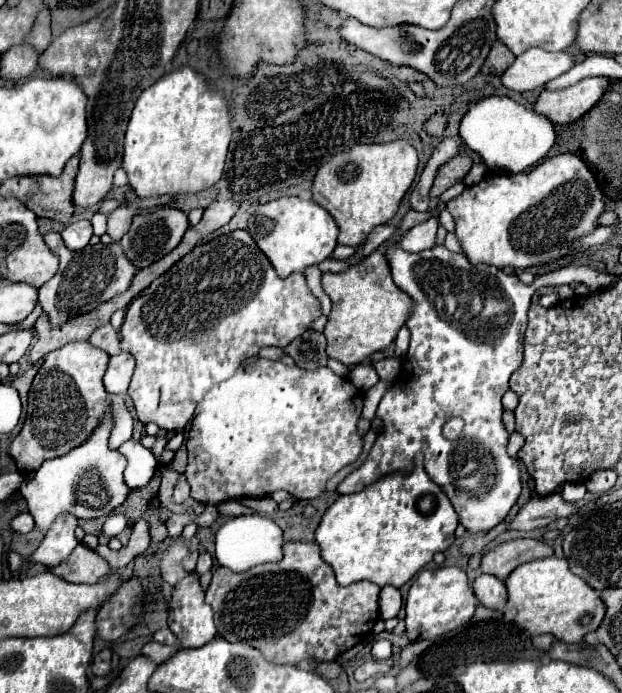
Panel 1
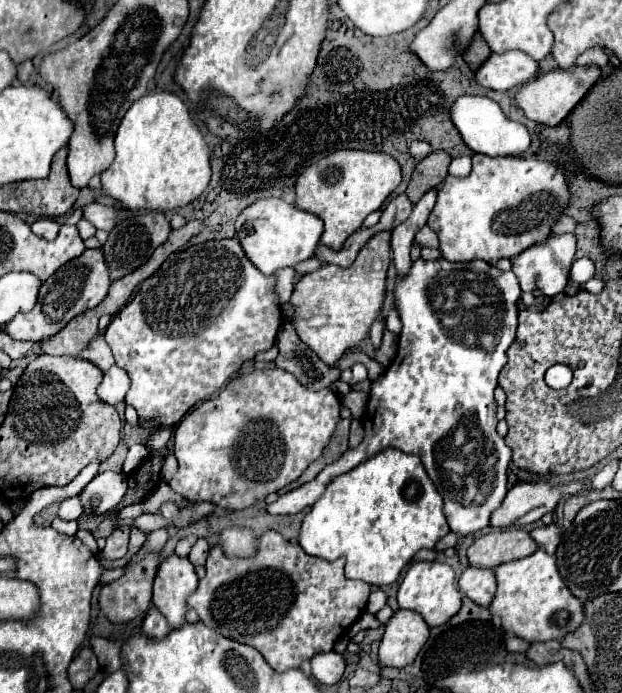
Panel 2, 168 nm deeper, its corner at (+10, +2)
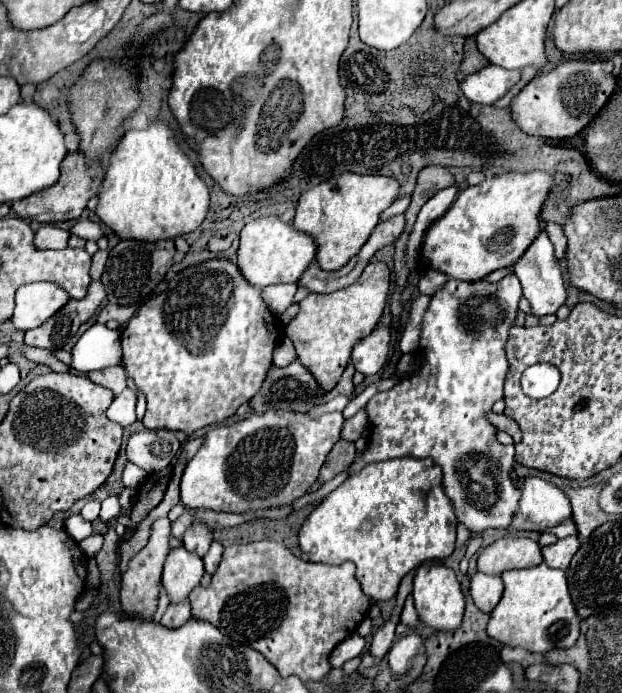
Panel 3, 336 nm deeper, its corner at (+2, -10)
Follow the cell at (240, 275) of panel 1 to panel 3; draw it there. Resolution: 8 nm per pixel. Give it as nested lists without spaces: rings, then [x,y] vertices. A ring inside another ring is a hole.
[[[216,258],[216,260],[202,262],[198,266],[190,266],[190,268],[182,270],[180,274],[175,273],[171,276],[167,277],[166,273],[164,280],[158,284],[152,294],[154,298],[144,302],[138,308],[138,312],[132,316],[128,326],[124,328],[124,332],[122,332],[122,352],[124,352],[122,362],[124,362],[126,370],[128,370],[128,374],[134,378],[136,386],[146,396],[146,414],[142,418],[144,426],[150,428],[150,430],[154,430],[154,428],[168,428],[168,430],[178,430],[178,432],[184,432],[184,434],[194,434],[194,432],[198,432],[198,430],[202,430],[206,426],[224,422],[226,418],[230,418],[238,410],[240,404],[246,404],[250,400],[250,396],[254,396],[254,392],[258,392],[258,388],[262,386],[262,382],[266,378],[266,372],[272,366],[272,352],[274,352],[274,346],[276,346],[278,336],[282,332],[282,324],[268,310],[268,306],[264,304],[264,300],[260,296],[260,288],[254,288],[254,286],[246,284],[246,280],[240,274],[240,270],[236,268],[236,264],[232,264],[232,262],[224,260],[224,258]]]

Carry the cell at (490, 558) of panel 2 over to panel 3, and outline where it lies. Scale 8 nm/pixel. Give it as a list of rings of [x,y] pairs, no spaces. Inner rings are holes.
[[[500,538],[480,552],[478,572],[502,574],[514,568],[538,566],[542,560],[538,542],[530,538]]]

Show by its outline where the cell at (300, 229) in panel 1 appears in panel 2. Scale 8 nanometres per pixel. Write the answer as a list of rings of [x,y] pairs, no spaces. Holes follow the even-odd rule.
[[[282,198],[256,200],[248,208],[244,208],[236,220],[236,236],[246,256],[266,276],[274,274],[276,270],[296,266],[314,256],[322,232],[324,222],[316,214],[300,210],[298,206],[284,202]]]

